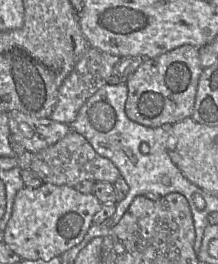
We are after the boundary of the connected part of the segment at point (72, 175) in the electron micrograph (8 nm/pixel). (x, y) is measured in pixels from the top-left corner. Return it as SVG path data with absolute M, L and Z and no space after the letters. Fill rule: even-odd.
M70 130L55 144L34 153L30 169L43 183L74 187L81 181L107 181L114 184L120 177L118 168L107 158L100 156L78 132Z

